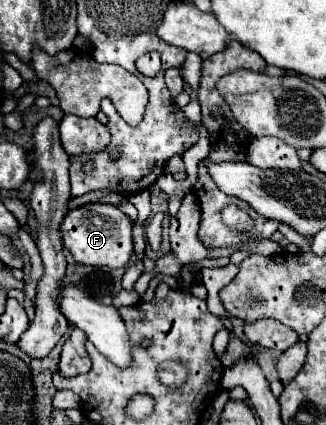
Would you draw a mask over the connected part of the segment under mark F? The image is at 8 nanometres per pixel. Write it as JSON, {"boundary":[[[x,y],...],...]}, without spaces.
{"boundary":[[[90,203],[88,207],[78,207],[68,211],[60,225],[62,241],[66,249],[78,263],[94,267],[126,267],[132,253],[132,223],[130,219],[114,205]]]}

